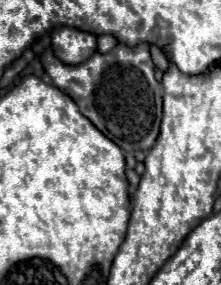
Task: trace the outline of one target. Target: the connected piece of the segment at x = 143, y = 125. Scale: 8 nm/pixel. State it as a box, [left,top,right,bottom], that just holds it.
[42,43,162,151]

